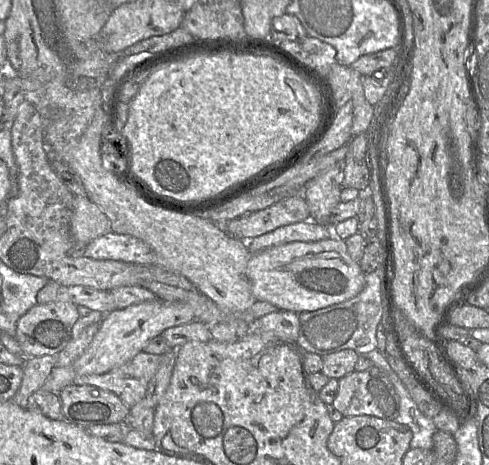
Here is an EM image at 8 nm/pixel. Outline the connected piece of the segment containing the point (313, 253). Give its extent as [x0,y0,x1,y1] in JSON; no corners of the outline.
[247,235,365,314]

